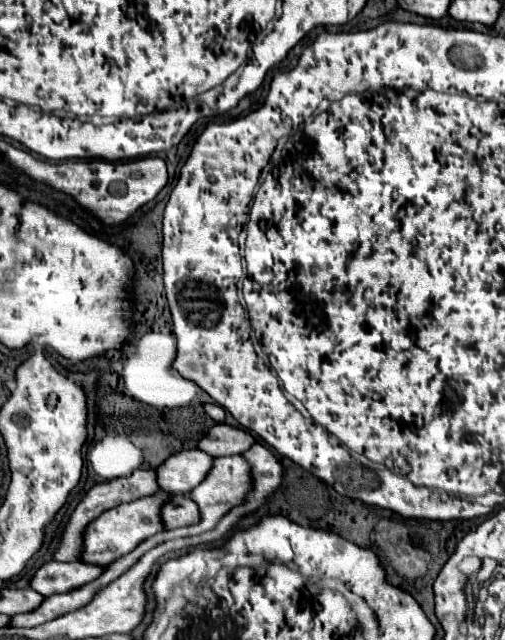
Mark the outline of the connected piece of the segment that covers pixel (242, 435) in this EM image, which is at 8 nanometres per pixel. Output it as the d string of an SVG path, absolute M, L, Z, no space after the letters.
M219 423L207 431L207 435L197 443L197 449L205 451L207 455L221 457L221 455L239 455L247 451L253 443L255 439L247 431Z

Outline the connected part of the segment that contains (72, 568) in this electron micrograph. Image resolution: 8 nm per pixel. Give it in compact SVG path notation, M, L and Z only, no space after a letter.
M45 563L39 567L39 571L33 575L31 579L31 589L37 591L43 597L49 595L57 595L57 593L65 593L71 591L75 587L81 587L83 583L89 583L93 579L97 579L101 575L103 567L99 565L89 565L89 563Z

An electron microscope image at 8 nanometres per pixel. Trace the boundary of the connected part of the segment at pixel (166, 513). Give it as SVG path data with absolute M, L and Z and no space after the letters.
M171 495L161 507L161 523L165 529L185 527L199 521L197 505L187 495Z

